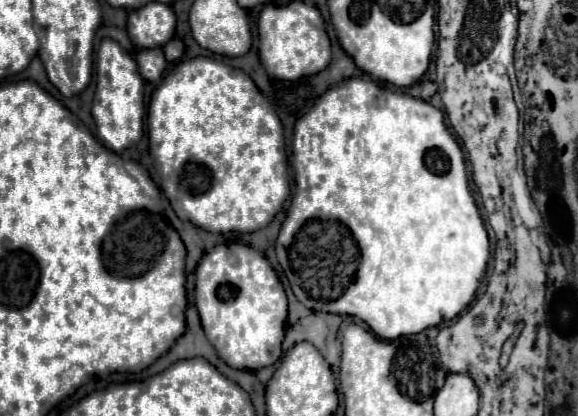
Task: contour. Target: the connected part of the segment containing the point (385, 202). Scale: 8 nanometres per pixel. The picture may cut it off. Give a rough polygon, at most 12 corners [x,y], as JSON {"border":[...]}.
{"border":[[430,103],[296,121],[296,299],[382,339],[462,313],[490,241]]}

